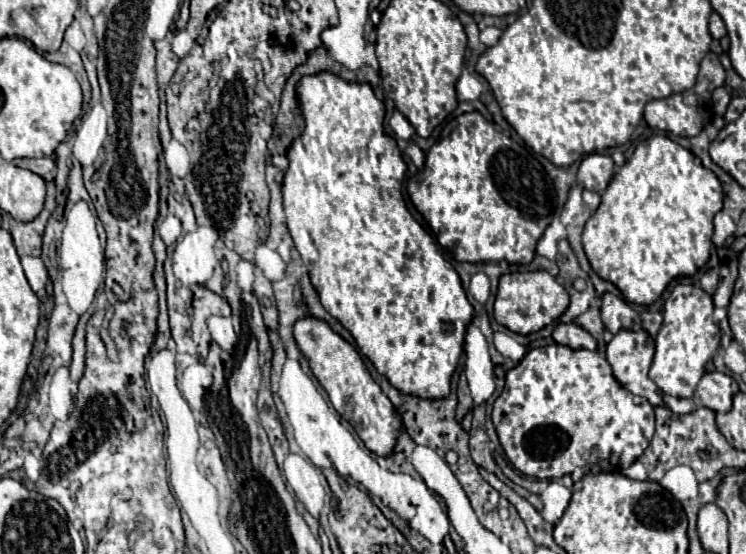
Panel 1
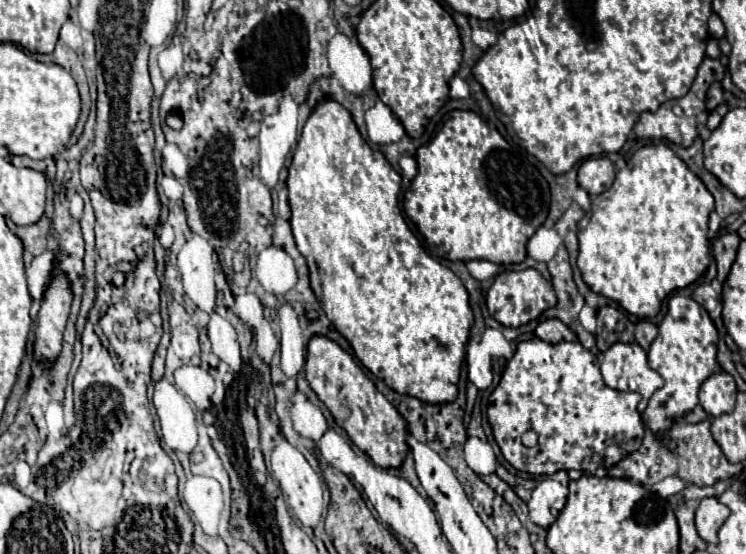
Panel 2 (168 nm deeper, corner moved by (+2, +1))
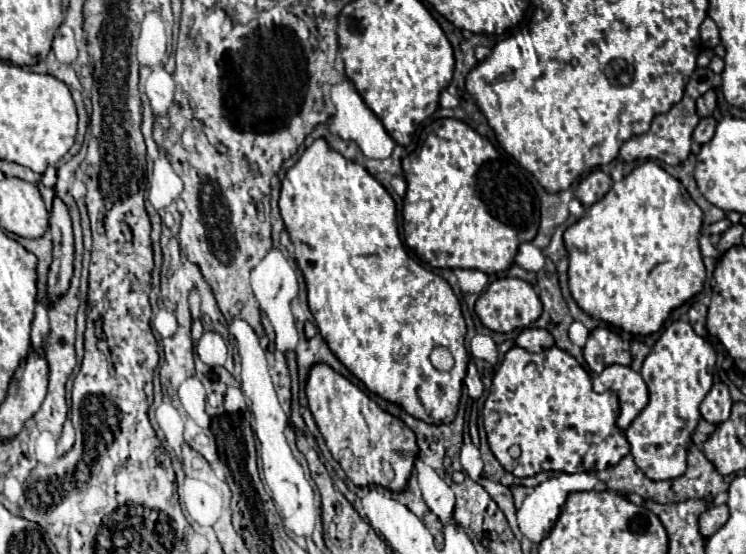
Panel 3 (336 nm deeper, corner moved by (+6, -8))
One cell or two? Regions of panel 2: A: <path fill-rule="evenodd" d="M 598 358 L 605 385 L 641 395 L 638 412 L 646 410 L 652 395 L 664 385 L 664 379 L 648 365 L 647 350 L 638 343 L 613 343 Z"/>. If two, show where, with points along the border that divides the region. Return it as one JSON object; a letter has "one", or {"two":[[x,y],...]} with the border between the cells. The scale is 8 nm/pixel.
{"A":"one"}

